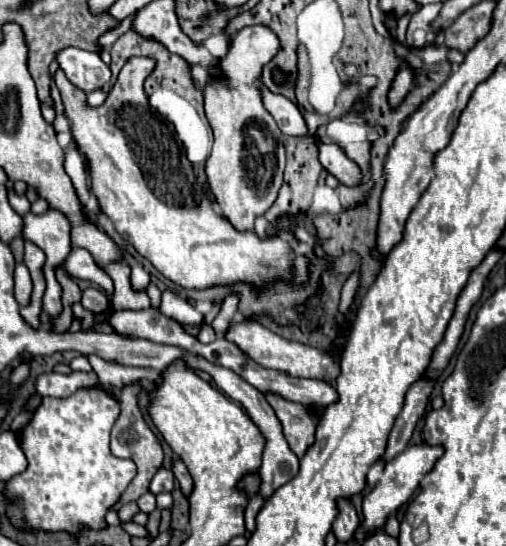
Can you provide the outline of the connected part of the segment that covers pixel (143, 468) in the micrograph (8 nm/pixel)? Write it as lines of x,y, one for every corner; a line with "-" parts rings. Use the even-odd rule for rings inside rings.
125,386
121,390
121,398
119,398
119,402
121,402
121,414
119,414
119,418
117,418
117,422
115,422
113,430
111,430
111,452
117,458
129,458
129,460
133,460
137,464
137,476
133,478
133,482
129,484
129,488
125,490
125,494
119,498
117,506
113,506
115,512
123,504
127,504
131,500
137,500
141,494
147,492
147,486
149,486
153,474
159,470
159,466
163,462
163,450
161,450
155,434
145,424
143,412
137,408
137,392
139,392
137,386

